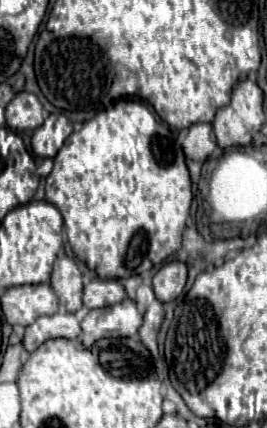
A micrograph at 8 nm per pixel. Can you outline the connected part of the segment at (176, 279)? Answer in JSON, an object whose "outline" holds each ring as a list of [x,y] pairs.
{"outline":[[[168,261],[162,265],[162,269],[154,275],[154,293],[156,299],[166,303],[176,299],[184,285],[186,285],[186,277],[188,277],[188,265],[184,261]]]}

